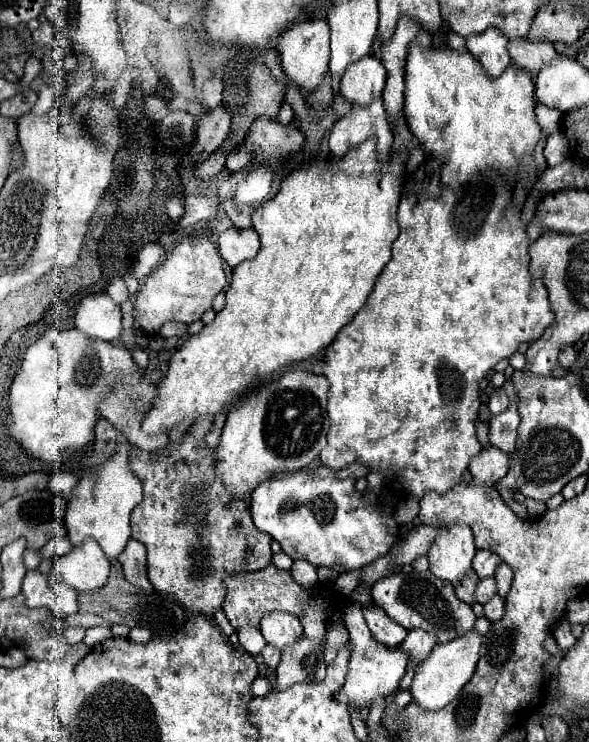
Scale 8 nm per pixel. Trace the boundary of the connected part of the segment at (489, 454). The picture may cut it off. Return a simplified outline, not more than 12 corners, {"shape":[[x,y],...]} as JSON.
{"shape":[[483,448],[469,464],[473,480],[491,486],[507,474],[509,456]]}

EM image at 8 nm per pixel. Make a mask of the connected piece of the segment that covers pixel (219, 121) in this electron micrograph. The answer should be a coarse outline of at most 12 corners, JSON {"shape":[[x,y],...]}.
{"shape":[[223,106],[199,120],[193,162],[203,162],[229,136]]}

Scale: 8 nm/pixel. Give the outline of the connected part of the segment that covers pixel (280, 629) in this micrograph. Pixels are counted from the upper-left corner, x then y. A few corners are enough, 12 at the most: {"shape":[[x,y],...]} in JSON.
{"shape":[[269,612],[261,620],[267,644],[289,648],[303,636],[295,614]]}

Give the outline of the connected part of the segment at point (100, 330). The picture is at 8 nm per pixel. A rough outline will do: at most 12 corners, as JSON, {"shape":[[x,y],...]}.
{"shape":[[107,294],[83,298],[75,326],[91,338],[121,336],[121,308]]}

